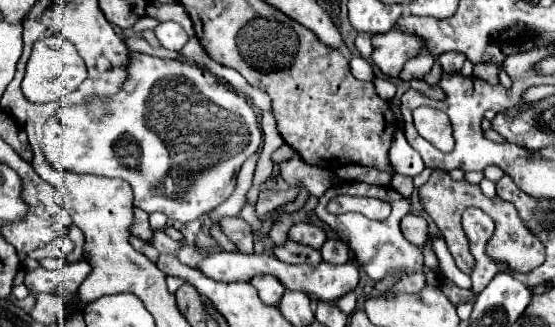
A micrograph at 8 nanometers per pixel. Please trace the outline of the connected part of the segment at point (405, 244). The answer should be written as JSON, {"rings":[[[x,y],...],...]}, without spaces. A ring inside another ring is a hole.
{"rings":[[[345,181],[345,183],[337,183],[335,187],[331,187],[323,197],[319,197],[319,203],[315,207],[315,215],[317,219],[321,219],[323,223],[327,223],[347,245],[349,249],[355,253],[357,261],[363,265],[365,273],[373,279],[373,281],[381,281],[383,277],[387,277],[393,271],[405,271],[409,273],[417,273],[423,269],[423,253],[421,247],[411,245],[401,229],[399,229],[399,221],[409,213],[409,201],[405,197],[401,197],[393,187],[377,187],[377,185],[367,185],[367,183],[357,183],[357,181]],[[339,193],[379,193],[379,199],[387,201],[393,209],[391,215],[385,221],[371,221],[367,217],[363,217],[361,213],[343,213],[343,215],[331,215],[327,211],[327,203],[339,195]]]}

